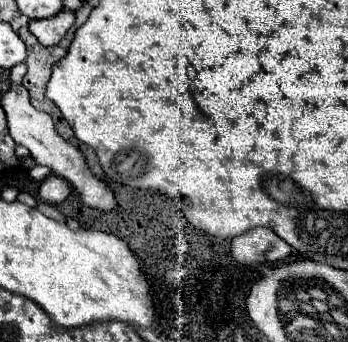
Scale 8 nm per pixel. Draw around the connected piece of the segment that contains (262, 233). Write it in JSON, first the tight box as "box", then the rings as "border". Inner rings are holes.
{"box":[231,227,293,265],"border":[[[267,227],[251,229],[231,241],[231,257],[241,265],[275,263],[287,259],[291,253],[293,249]]]}

